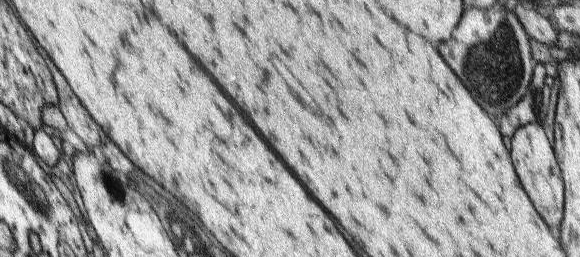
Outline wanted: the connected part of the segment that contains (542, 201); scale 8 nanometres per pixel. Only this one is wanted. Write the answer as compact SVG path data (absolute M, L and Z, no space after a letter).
M537 122L520 127L510 139L510 145L513 149L513 161L517 161L516 172L521 173L521 185L524 189L529 189L529 197L537 201L537 209L545 213L545 221L549 221L549 227L559 227L564 218L564 181L543 127L537 125Z

